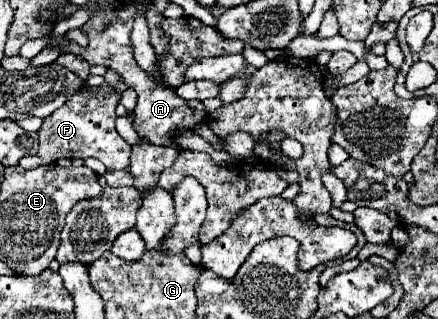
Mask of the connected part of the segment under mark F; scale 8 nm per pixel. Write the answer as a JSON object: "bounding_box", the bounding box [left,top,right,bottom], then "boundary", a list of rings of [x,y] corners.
{"bounding_box":[20,83,130,169],"boundary":[[[106,83],[100,87],[84,85],[64,107],[56,109],[48,119],[44,119],[38,135],[40,149],[34,157],[20,159],[24,169],[34,169],[44,163],[52,163],[58,159],[100,159],[106,169],[126,169],[130,165],[130,145],[120,137],[115,127],[116,103],[120,95],[112,91]]]}

